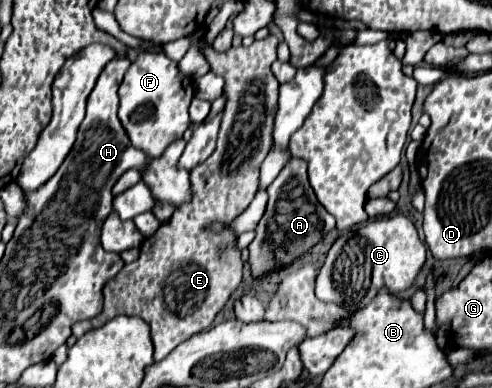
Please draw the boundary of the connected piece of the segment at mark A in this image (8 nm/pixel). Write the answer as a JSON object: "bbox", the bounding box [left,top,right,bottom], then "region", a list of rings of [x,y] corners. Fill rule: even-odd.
{"bbox":[250,158,334,278],"region":[[[292,158],[278,178],[268,186],[268,208],[256,228],[256,238],[250,244],[250,266],[252,274],[260,278],[262,274],[284,266],[286,262],[292,262],[296,256],[310,250],[314,244],[322,240],[326,232],[334,228],[334,218],[316,202],[314,190],[308,184],[306,176],[306,162],[300,158]]]}

